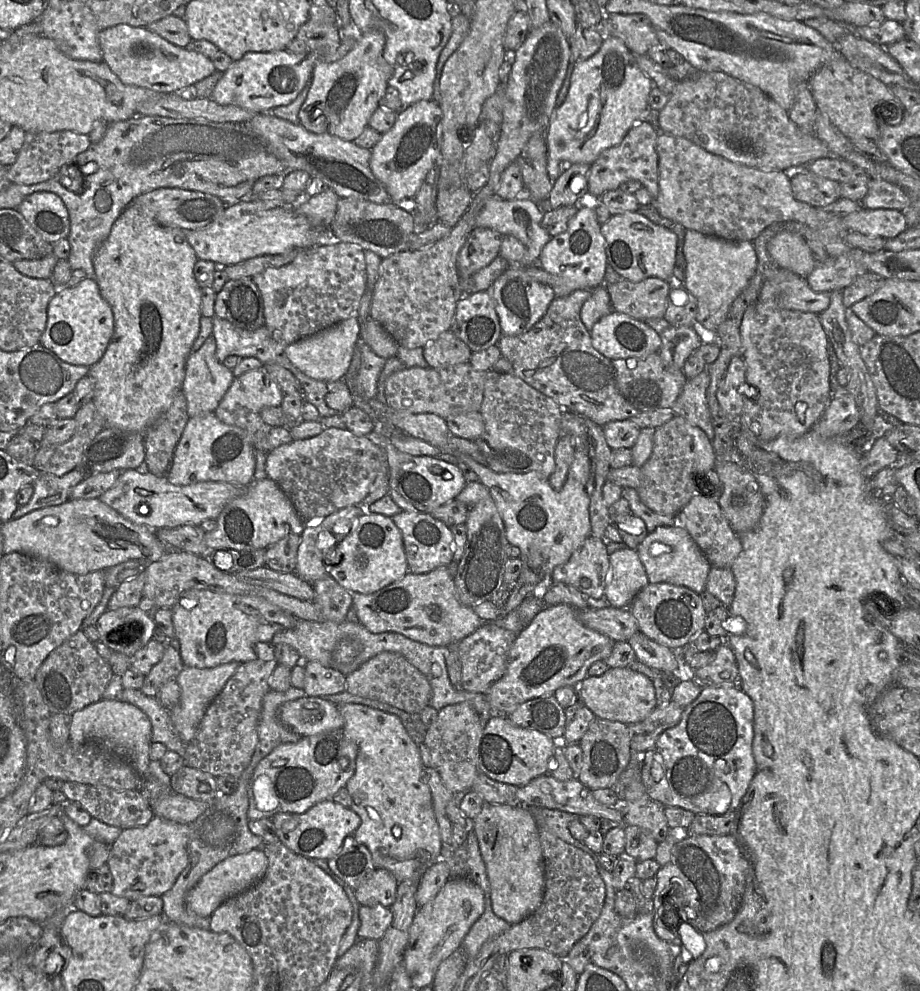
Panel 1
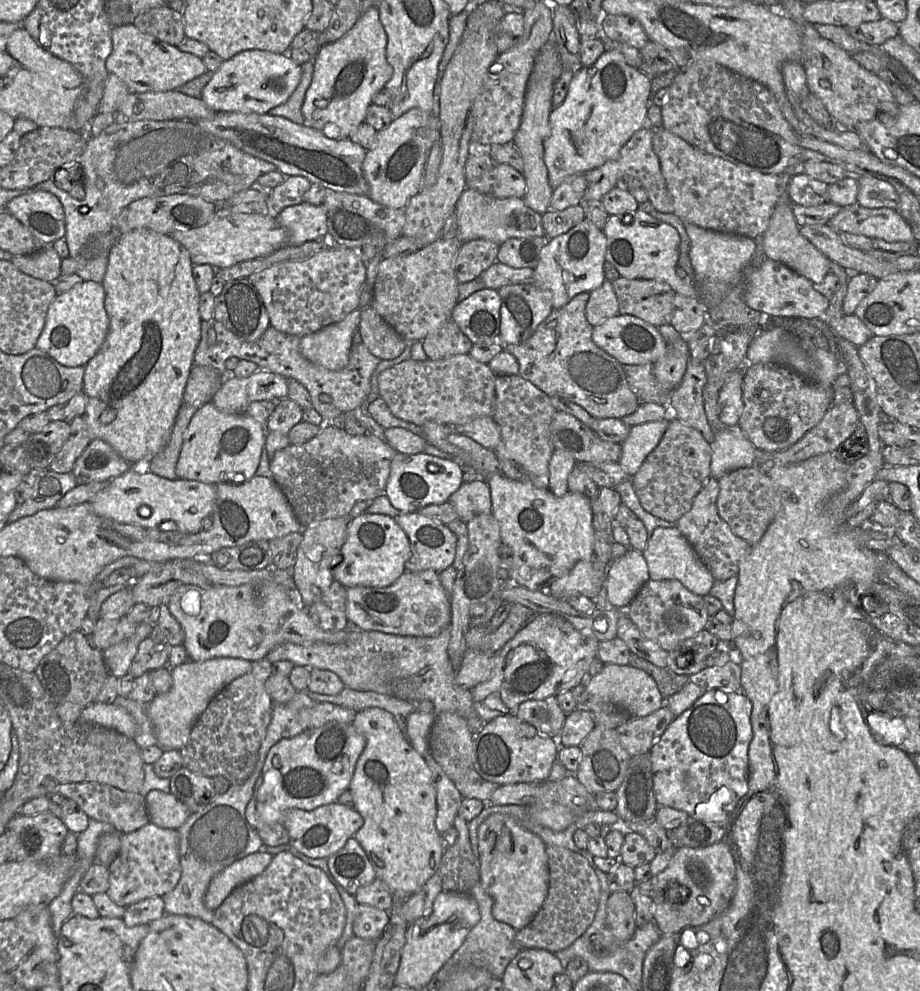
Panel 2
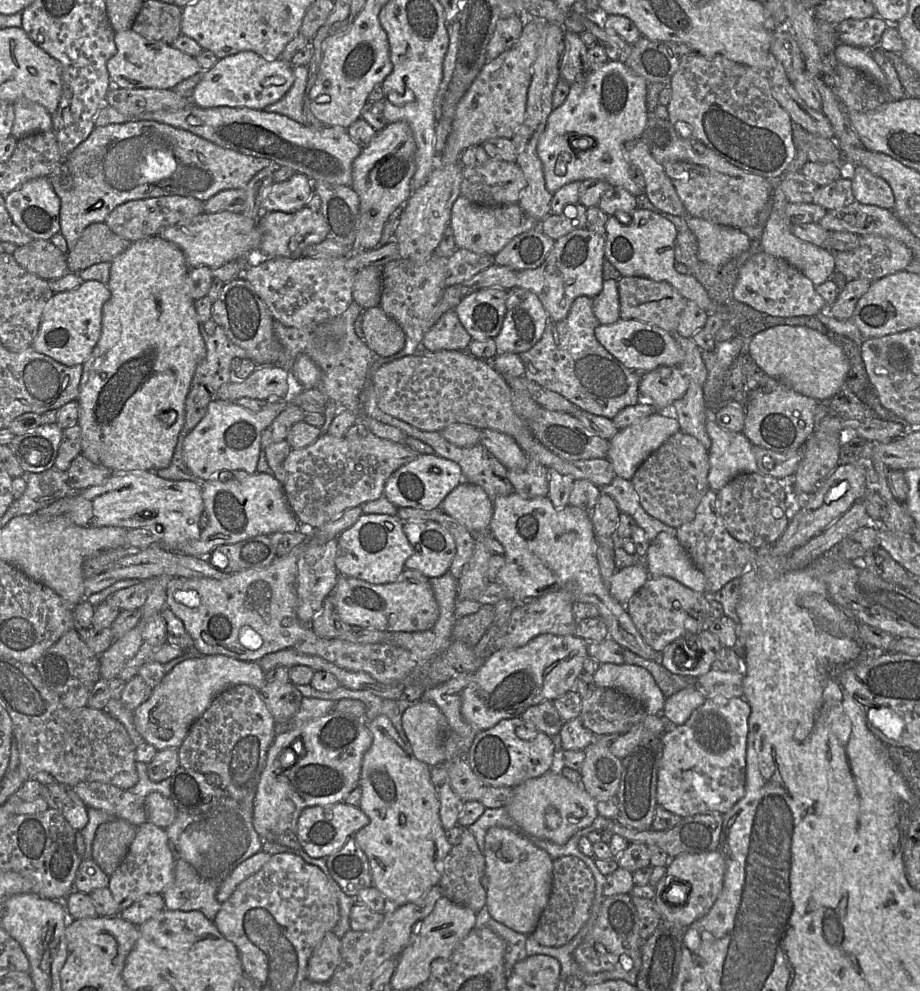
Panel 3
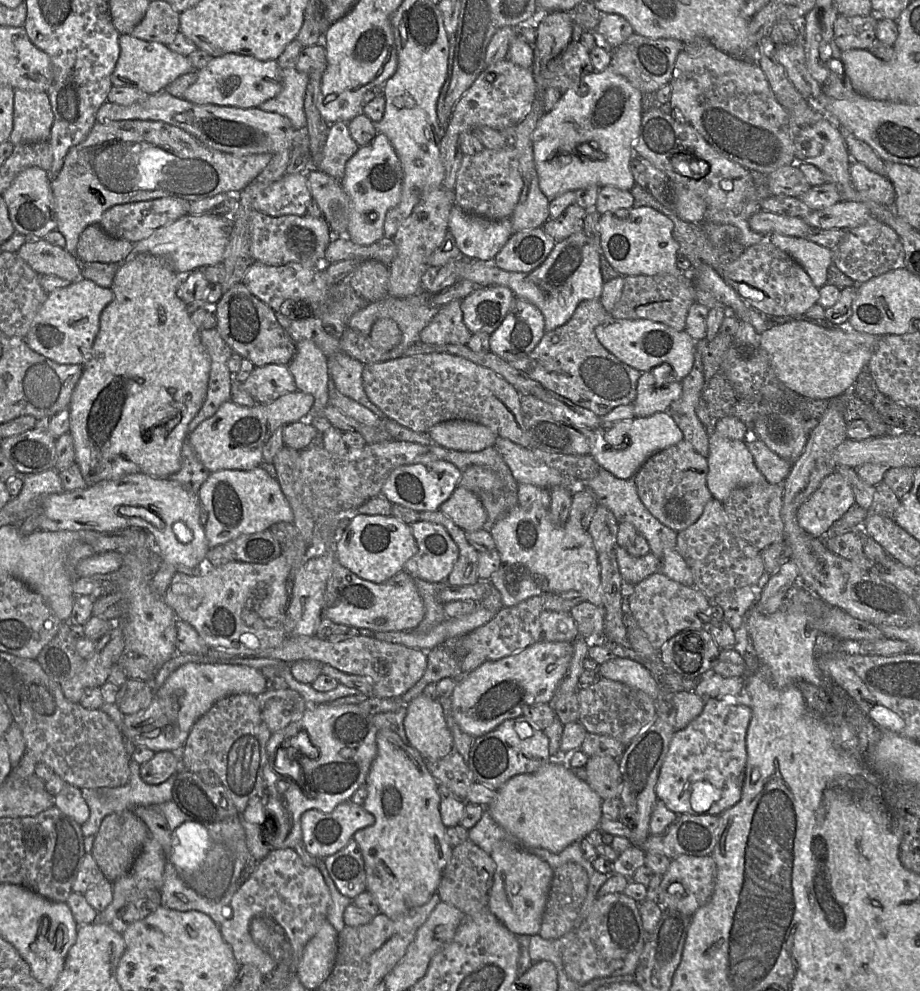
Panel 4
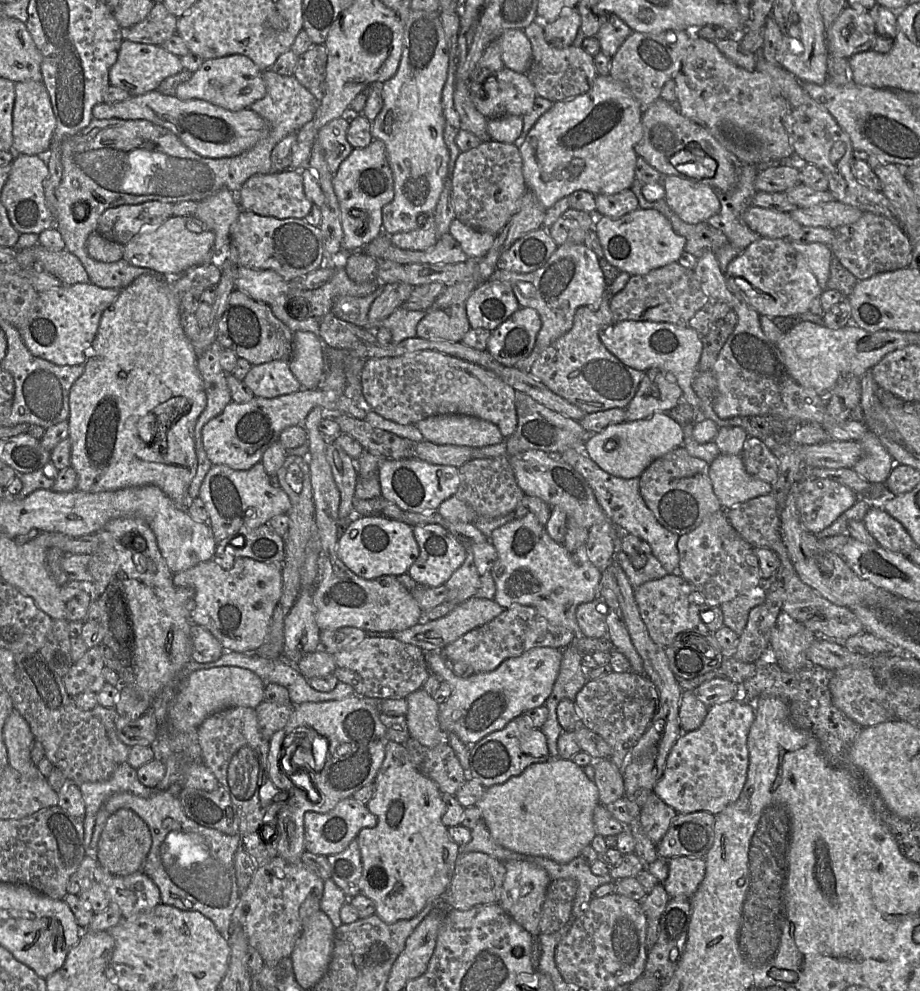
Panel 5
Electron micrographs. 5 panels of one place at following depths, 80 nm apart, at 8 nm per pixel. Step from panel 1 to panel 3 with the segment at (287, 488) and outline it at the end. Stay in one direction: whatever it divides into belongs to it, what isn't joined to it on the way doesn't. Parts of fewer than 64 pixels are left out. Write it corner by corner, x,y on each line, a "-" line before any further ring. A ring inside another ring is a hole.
368,432
366,436
350,440
346,437
334,437
329,435
328,433
323,433
313,444
301,448
301,449
292,449
289,455
283,462
283,470
285,472
285,481
282,484
283,491
287,497
287,501
298,519
301,527
307,529
317,528
327,522
330,522
340,515
342,515
348,509
354,508
356,506
362,506
369,501
374,501
384,494
384,486
386,481
390,478
390,476
401,466
413,461
419,455
428,455
428,454
419,454
415,450
408,447
405,443
395,443
389,440
381,439
375,436
374,434

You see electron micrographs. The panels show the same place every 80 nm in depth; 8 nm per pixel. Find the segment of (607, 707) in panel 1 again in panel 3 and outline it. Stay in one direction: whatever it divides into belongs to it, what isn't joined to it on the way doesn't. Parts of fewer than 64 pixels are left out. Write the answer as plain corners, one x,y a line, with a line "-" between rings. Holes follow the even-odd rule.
601,664
593,674
596,687
620,690
638,701
648,715
662,714
666,697
652,674
631,664

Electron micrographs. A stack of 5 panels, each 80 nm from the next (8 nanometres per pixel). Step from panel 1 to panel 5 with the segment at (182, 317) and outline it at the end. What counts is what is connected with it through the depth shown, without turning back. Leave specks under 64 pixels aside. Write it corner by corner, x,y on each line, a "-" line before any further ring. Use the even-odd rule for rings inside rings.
152,273
139,276
128,287
120,290
117,300
102,314
97,334
88,352
87,361
84,363
84,372
70,390
68,438
71,441
70,466
76,471
78,478
75,490
101,492
153,484
161,488
178,506
188,509
190,498
187,491
197,470
194,429
199,416
206,407
207,397
198,370
198,357
192,341
188,339
182,329
180,315
177,298
171,291
171,278
160,278

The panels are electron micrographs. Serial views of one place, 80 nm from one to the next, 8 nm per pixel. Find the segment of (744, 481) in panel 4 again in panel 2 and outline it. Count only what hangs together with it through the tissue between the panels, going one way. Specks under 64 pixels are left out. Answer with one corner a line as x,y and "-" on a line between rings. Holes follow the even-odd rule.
735,428
716,430
711,448
711,477
717,480
732,470
755,463
755,446

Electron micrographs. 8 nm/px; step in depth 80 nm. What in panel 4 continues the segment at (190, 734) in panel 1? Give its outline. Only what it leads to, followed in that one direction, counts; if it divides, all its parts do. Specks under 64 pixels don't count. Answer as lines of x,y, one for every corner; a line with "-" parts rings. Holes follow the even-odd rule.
188,662
181,665
158,689
155,689
151,704
143,711
125,715
121,732
127,742
133,746
145,746
155,753
161,751
180,751
188,739
195,722
205,715
220,699
236,694
258,696
266,690
267,679
261,670
247,665
224,663

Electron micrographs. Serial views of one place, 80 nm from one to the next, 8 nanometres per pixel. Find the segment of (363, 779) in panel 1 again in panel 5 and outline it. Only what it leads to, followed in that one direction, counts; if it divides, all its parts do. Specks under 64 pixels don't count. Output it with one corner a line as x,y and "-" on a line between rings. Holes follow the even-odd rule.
388,741
385,747
385,759
374,785
374,796
366,806
377,817
378,823
374,828
362,829
356,838
362,859
360,894
364,894
374,902
376,915
381,920
394,924
401,920
413,919
427,904
445,896
451,883
460,846
452,840
448,827
442,822
445,813
442,793
434,781
415,768
402,744

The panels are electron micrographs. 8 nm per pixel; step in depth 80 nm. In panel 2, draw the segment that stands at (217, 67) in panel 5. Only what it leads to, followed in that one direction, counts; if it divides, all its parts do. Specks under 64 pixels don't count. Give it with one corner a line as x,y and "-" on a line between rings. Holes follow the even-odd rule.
245,50
222,62
203,88
200,98
215,112
237,111
265,114
270,109
286,102
298,86
300,79
301,65
295,63
288,54
276,54
262,50

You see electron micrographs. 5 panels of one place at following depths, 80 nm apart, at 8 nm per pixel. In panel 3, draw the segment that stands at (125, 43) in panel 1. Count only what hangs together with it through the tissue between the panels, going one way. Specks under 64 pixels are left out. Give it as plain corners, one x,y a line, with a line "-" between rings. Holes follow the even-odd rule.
132,29
115,32
114,42
116,53
106,65
111,87
172,89
181,81
203,72
194,57
164,42
146,39

